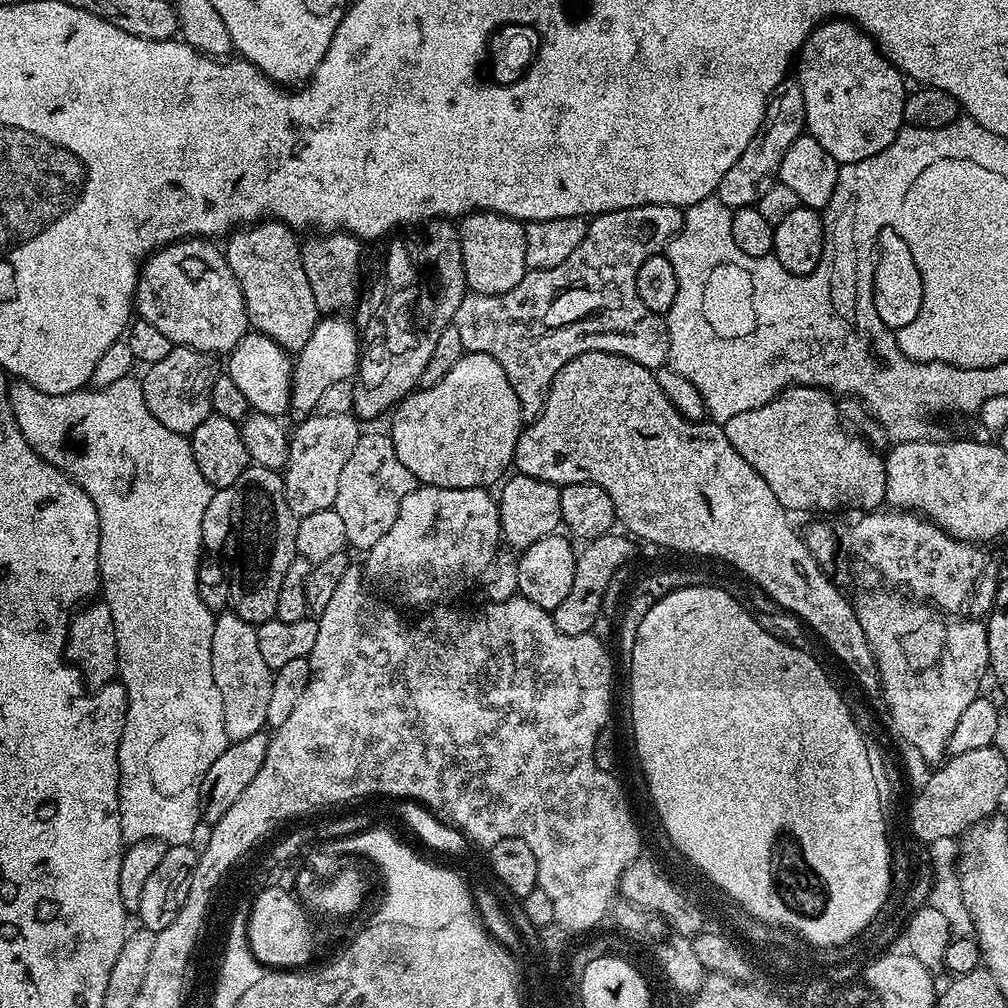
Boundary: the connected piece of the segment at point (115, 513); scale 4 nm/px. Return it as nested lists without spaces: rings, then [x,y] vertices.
[[[135,375],[114,382],[114,386],[105,388],[93,387],[92,392],[81,390],[70,394],[46,394],[24,380],[13,379],[8,385],[8,401],[16,419],[18,430],[30,442],[34,451],[46,462],[50,462],[58,470],[62,470],[73,482],[94,502],[94,510],[98,510],[100,523],[100,586],[102,600],[109,606],[113,615],[114,635],[117,639],[117,668],[119,683],[123,684],[128,695],[128,709],[124,719],[124,733],[118,746],[118,766],[120,767],[120,829],[125,845],[142,842],[146,838],[165,840],[169,846],[190,842],[190,834],[194,834],[194,826],[201,823],[200,787],[204,781],[206,770],[222,750],[230,743],[226,734],[226,722],[222,722],[222,694],[218,690],[218,682],[214,682],[214,670],[210,666],[210,646],[214,638],[214,622],[216,616],[198,598],[198,570],[202,559],[202,514],[206,514],[206,506],[210,506],[213,494],[212,485],[202,478],[202,470],[198,470],[198,462],[194,462],[192,441],[188,436],[178,434],[174,430],[166,430],[154,414],[146,406],[144,385]]]

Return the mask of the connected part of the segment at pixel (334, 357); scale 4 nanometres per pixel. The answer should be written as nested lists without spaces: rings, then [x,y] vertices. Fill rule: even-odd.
[[[328,314],[321,318],[320,321],[314,326],[314,334],[310,334],[310,342],[306,342],[306,346],[302,346],[302,350],[295,353],[294,363],[292,364],[292,384],[291,384],[291,415],[296,415],[296,418],[303,418],[305,416],[311,416],[316,412],[316,407],[318,406],[318,397],[320,397],[326,390],[326,386],[331,386],[333,382],[342,382],[343,380],[352,380],[356,375],[356,370],[360,362],[360,342],[361,337],[358,335],[358,330],[356,334],[356,328],[351,324],[350,321],[344,320],[343,315],[340,314]]]

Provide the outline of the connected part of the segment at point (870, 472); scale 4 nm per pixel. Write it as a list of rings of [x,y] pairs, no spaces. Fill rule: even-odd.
[[[794,384],[770,402],[723,421],[730,446],[762,474],[762,482],[774,490],[774,498],[778,498],[789,513],[863,514],[879,509],[886,501],[884,456],[864,437],[844,437],[838,432],[834,418],[840,415],[840,408],[836,400],[825,388]],[[824,436],[840,444],[840,454],[824,454]]]

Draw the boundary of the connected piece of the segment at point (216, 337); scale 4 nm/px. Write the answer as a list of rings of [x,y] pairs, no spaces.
[[[189,238],[153,252],[140,269],[134,312],[166,334],[173,346],[229,354],[249,333],[250,325],[238,278],[234,278],[223,251],[212,244],[208,238]]]

